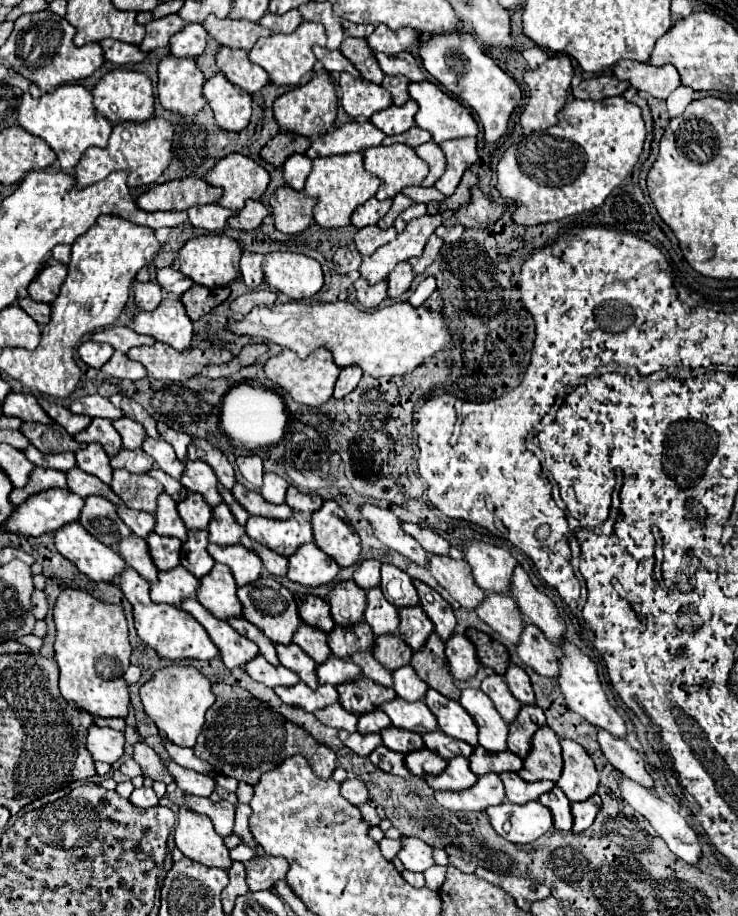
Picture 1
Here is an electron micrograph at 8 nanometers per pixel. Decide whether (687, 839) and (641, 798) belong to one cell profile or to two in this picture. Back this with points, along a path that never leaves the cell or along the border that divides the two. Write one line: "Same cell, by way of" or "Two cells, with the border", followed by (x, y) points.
Same cell, by way of (667, 818)

